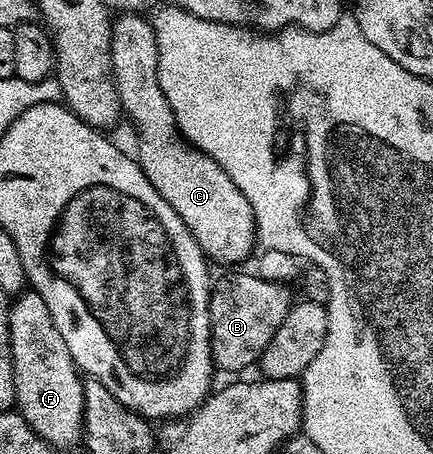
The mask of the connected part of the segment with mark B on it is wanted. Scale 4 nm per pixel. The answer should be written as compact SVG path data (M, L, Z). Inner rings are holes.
M231 270L228 276L214 281L209 298L209 326L211 327L211 359L214 367L223 372L239 372L258 365L265 346L269 346L277 326L285 322L293 297L285 284L262 280L254 271Z

